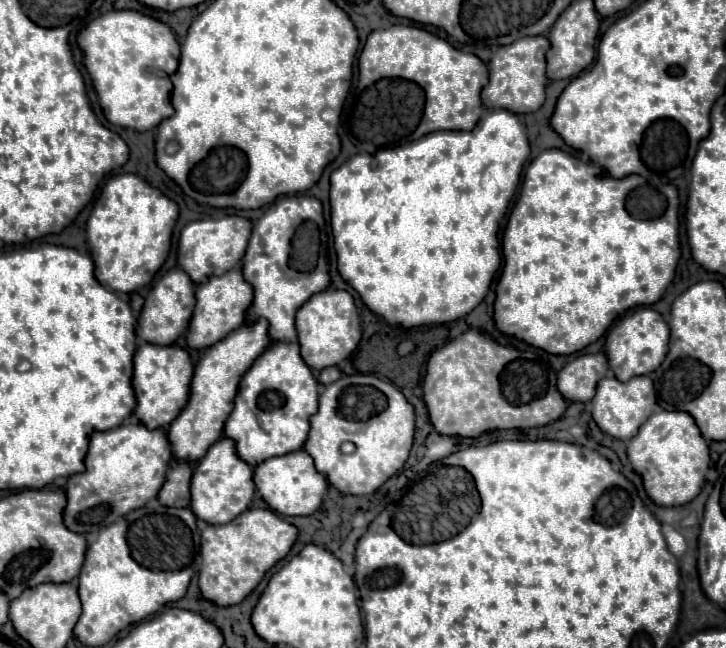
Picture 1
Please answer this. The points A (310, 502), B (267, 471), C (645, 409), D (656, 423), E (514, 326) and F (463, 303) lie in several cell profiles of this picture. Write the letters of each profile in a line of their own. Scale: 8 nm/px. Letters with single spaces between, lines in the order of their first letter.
A B
C
D
E
F

